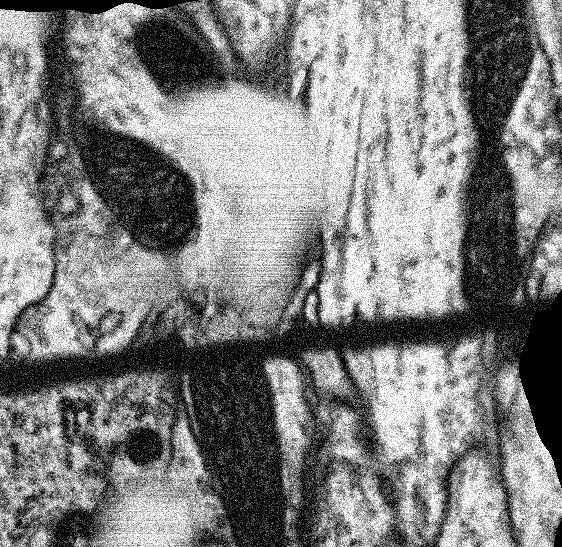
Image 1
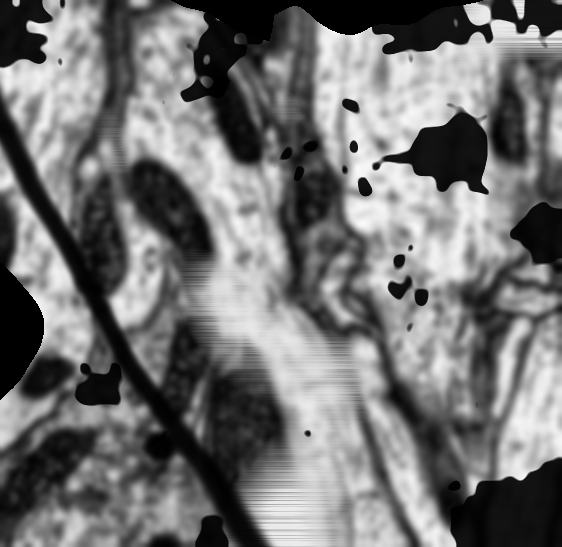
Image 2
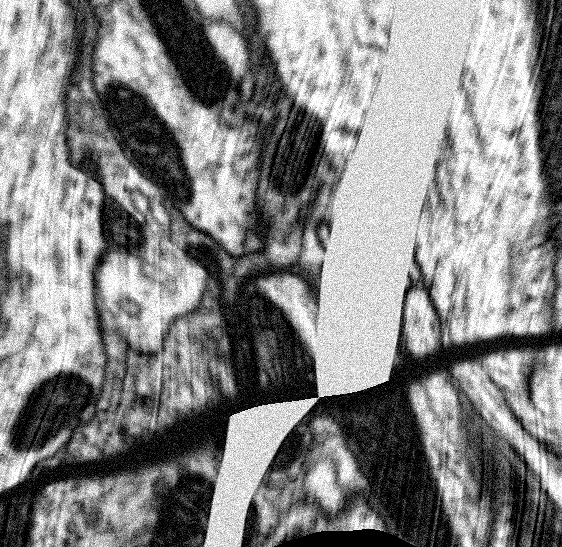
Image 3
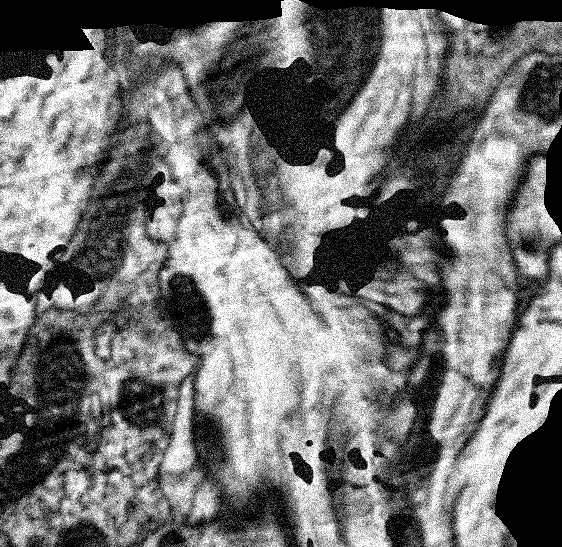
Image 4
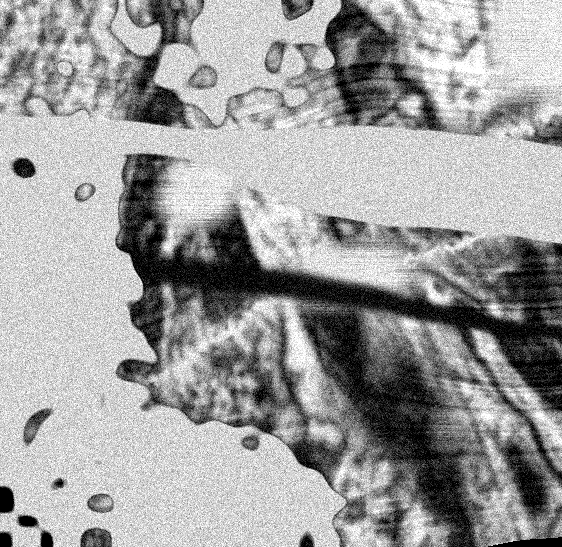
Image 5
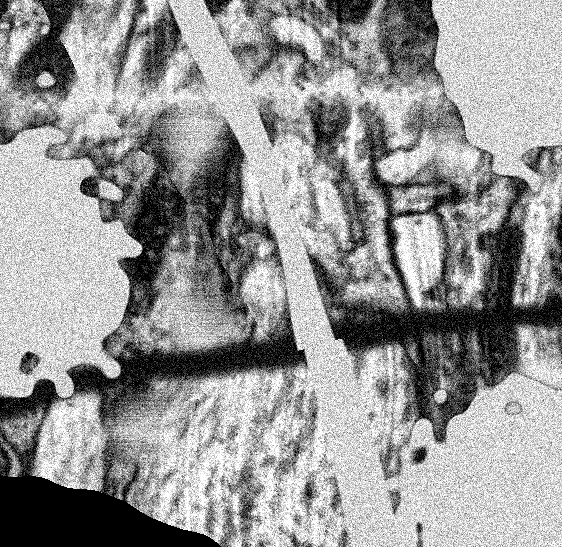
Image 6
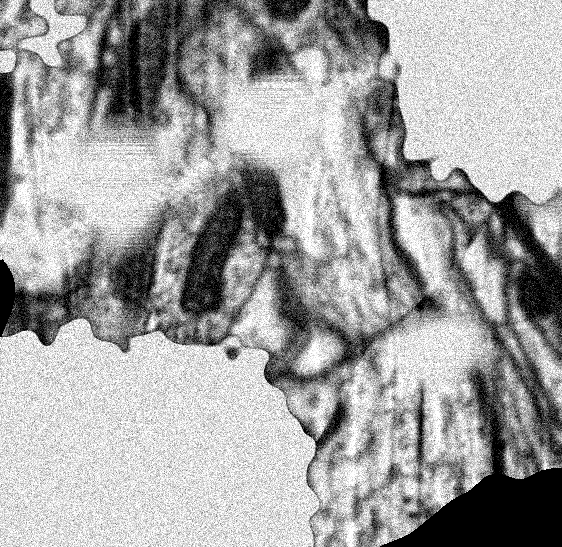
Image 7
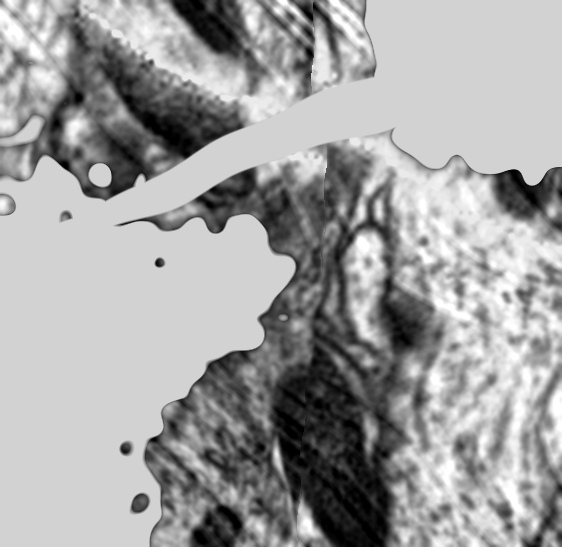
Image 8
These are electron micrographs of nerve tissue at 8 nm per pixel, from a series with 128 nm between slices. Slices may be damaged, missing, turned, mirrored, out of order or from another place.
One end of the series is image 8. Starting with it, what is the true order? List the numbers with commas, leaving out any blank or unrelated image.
8, 1, 3, 2, 5, 4, 7, 6

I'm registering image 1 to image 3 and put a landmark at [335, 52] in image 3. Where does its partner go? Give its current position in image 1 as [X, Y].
[346, 137]

